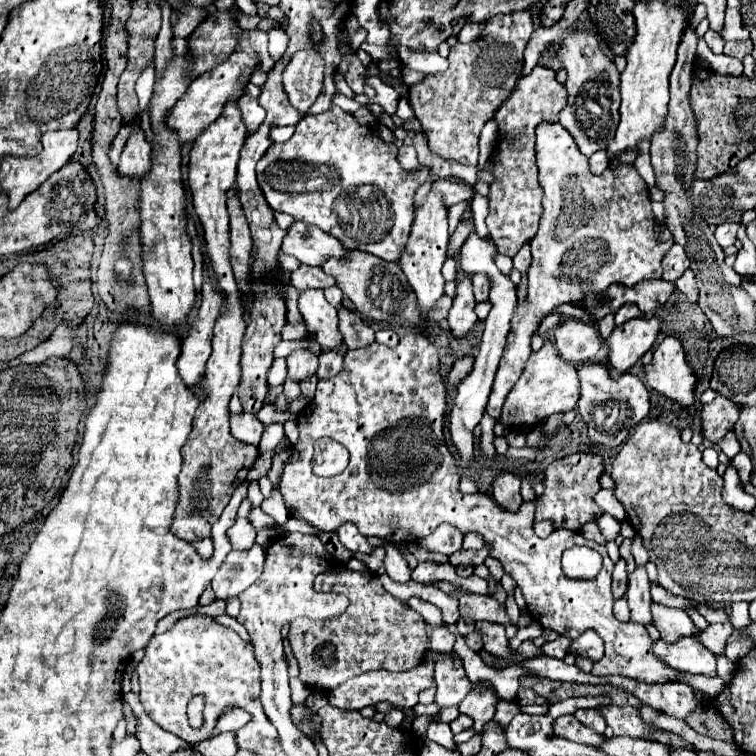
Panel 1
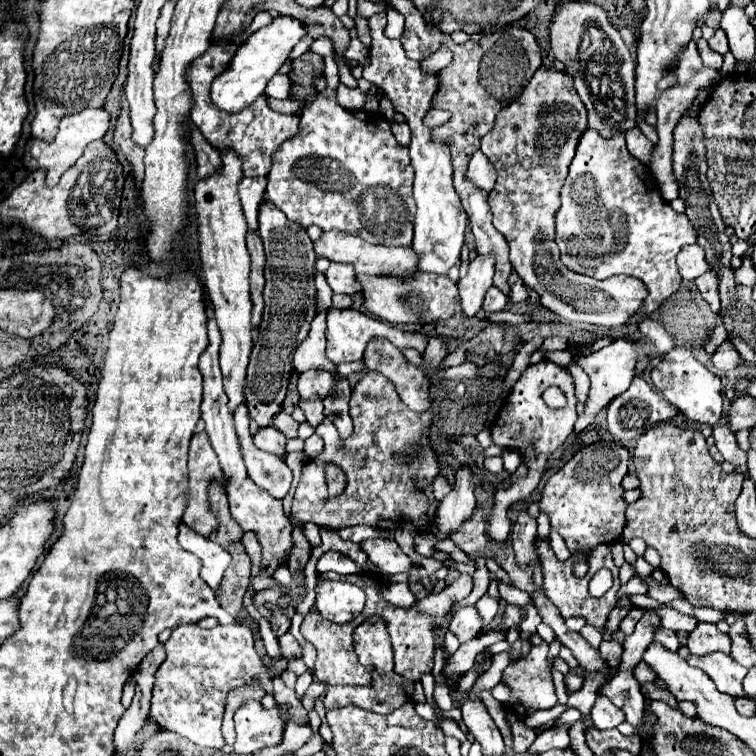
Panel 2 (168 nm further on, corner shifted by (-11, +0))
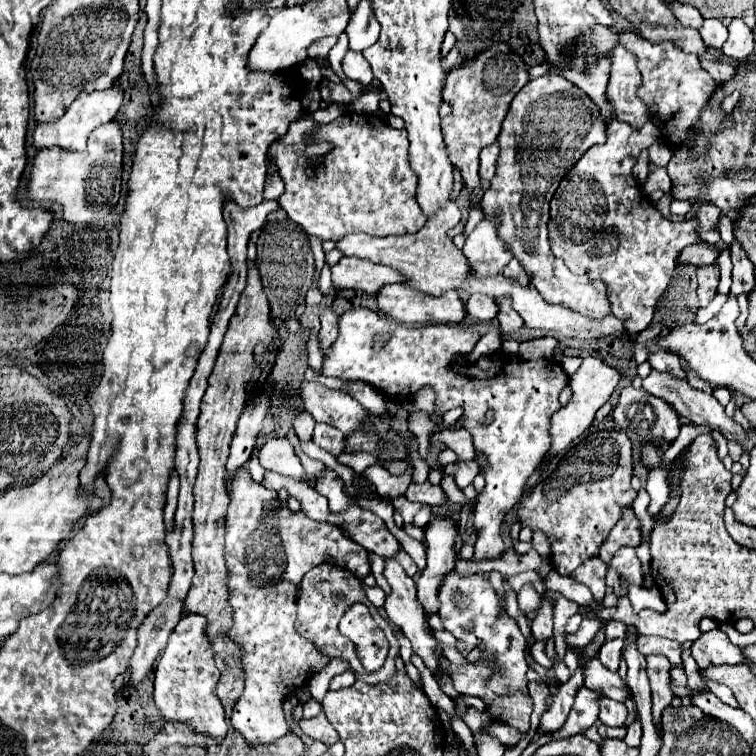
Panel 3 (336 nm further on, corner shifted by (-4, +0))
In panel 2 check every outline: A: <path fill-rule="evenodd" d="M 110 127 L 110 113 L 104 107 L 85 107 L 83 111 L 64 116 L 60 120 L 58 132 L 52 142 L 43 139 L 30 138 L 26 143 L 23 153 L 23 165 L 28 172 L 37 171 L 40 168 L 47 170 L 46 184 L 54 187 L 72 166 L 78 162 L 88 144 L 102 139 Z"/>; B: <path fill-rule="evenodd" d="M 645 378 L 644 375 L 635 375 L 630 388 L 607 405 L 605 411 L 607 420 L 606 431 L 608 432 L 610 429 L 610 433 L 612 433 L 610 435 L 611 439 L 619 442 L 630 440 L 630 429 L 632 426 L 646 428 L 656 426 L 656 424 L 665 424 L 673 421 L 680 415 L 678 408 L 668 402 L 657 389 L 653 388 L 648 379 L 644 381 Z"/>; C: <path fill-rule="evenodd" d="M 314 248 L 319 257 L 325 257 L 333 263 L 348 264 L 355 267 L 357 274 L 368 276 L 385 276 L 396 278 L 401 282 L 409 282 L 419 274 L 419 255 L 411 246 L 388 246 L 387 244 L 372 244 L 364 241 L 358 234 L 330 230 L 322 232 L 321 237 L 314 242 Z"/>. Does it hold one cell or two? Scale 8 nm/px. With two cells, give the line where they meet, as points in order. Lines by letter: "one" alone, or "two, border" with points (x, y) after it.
A: one
B: one
C: one

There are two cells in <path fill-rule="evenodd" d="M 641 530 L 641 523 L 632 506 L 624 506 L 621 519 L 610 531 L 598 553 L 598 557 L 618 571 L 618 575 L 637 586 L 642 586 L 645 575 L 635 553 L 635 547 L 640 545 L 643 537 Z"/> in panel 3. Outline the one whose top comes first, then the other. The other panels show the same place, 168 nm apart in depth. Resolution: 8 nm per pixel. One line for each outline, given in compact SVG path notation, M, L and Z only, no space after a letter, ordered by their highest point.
M624 506L621 519L610 531L607 540L602 543L598 557L609 565L621 546L640 545L643 537L643 531L641 530L641 523L636 513L633 512L632 506Z
M621 546L616 555L610 561L609 567L618 571L618 575L625 577L627 581L637 586L642 586L644 569L641 561L635 553L636 546Z

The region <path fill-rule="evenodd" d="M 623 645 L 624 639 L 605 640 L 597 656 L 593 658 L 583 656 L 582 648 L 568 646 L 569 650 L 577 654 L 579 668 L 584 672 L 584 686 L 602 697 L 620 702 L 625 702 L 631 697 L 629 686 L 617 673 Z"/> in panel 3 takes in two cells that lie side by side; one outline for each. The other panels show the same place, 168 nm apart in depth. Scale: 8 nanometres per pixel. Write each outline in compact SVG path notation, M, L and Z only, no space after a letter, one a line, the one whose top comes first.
M615 638L611 640L605 640L605 643L597 652L599 661L602 666L606 667L606 670L617 672L620 664L620 655L624 645L624 639Z
M568 646L577 654L582 672L584 672L584 686L590 691L596 691L600 696L615 701L625 702L631 697L629 686L624 683L619 673L606 670L598 657L587 658L582 655L582 648Z

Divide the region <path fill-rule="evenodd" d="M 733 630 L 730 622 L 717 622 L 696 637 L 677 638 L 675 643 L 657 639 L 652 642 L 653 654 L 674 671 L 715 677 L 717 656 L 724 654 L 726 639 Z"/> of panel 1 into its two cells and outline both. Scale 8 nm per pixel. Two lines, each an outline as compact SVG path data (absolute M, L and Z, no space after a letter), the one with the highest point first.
M717 622L707 626L707 628L700 630L696 636L706 649L712 651L715 656L724 654L726 646L726 639L732 635L734 630L733 625L729 622Z
M696 637L677 638L675 643L664 639L652 642L653 654L665 666L677 672L716 676L717 656L706 649Z

